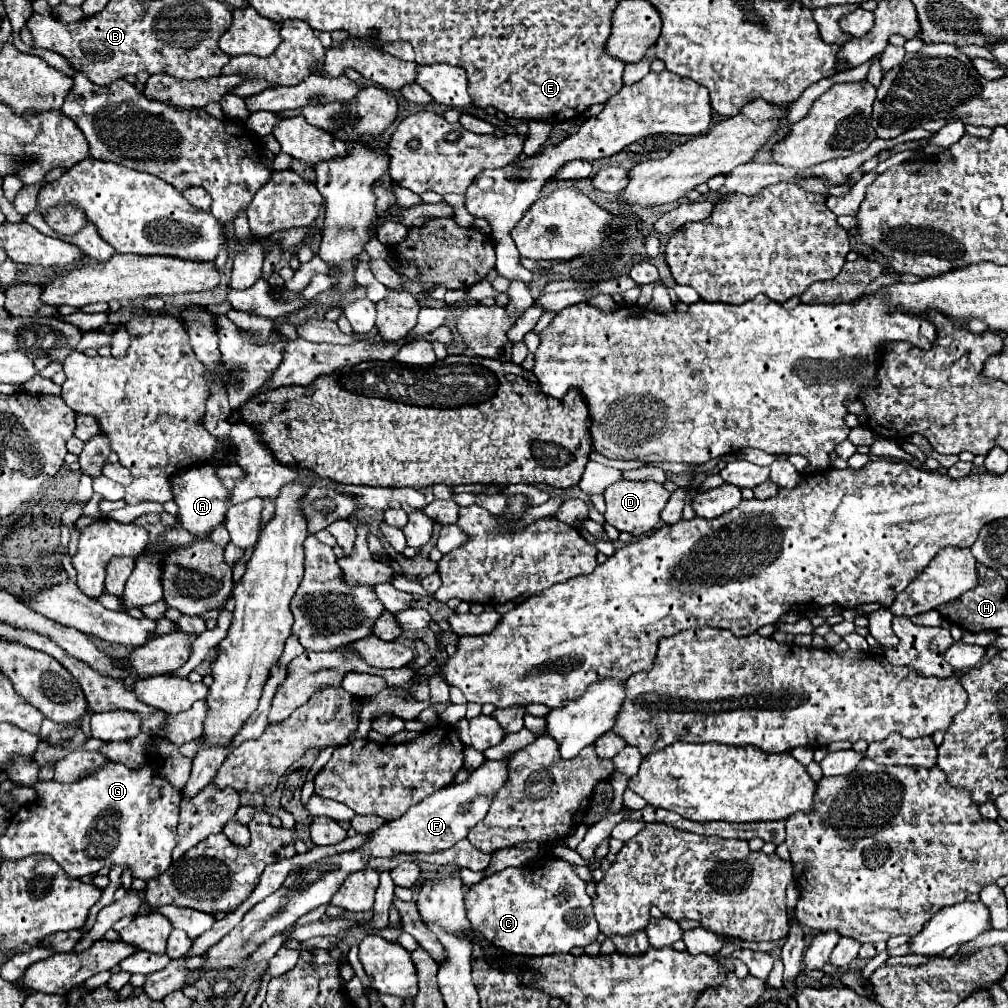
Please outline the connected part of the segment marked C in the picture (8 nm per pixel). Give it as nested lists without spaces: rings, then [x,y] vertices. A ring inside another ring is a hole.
[[[549,856],[519,868],[505,868],[473,884],[465,894],[465,908],[473,930],[511,954],[569,952],[571,948],[585,948],[599,934],[585,882],[573,872],[569,862]]]

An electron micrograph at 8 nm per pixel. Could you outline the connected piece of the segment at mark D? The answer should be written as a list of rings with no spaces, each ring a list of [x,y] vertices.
[[[619,480],[605,490],[605,502],[607,502],[607,524],[619,528],[621,532],[631,532],[633,536],[643,536],[651,530],[655,530],[661,524],[661,512],[667,506],[671,498],[671,492],[665,490],[663,484],[647,480],[647,482],[629,482]]]

